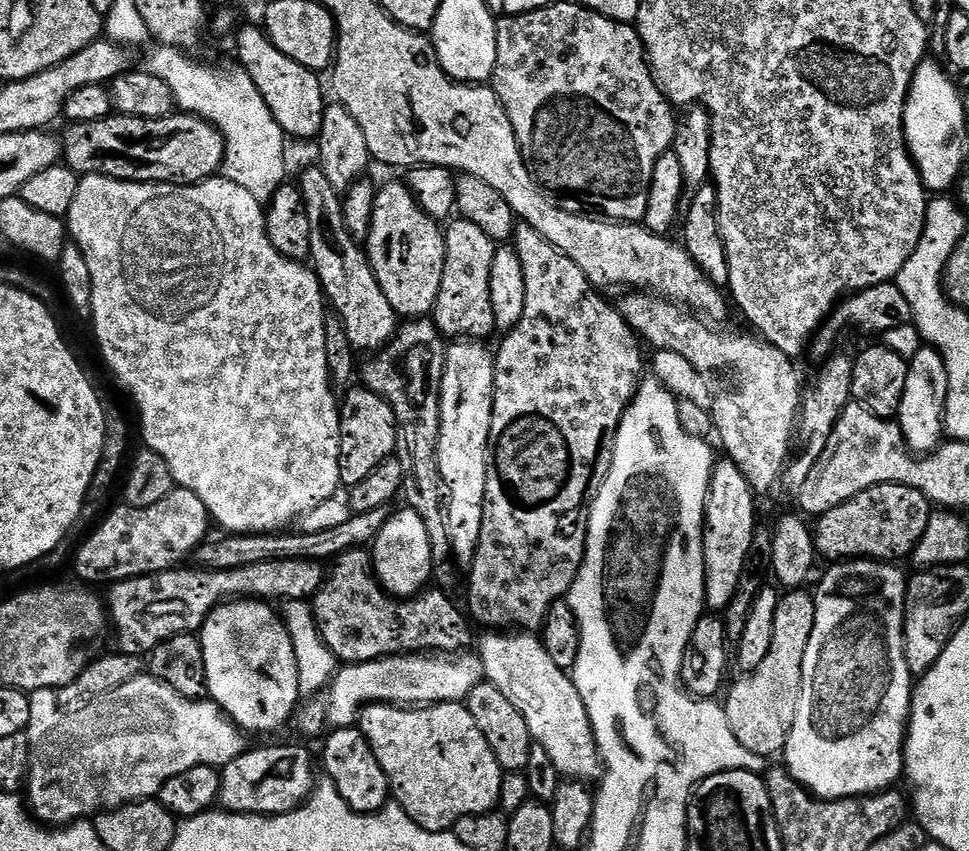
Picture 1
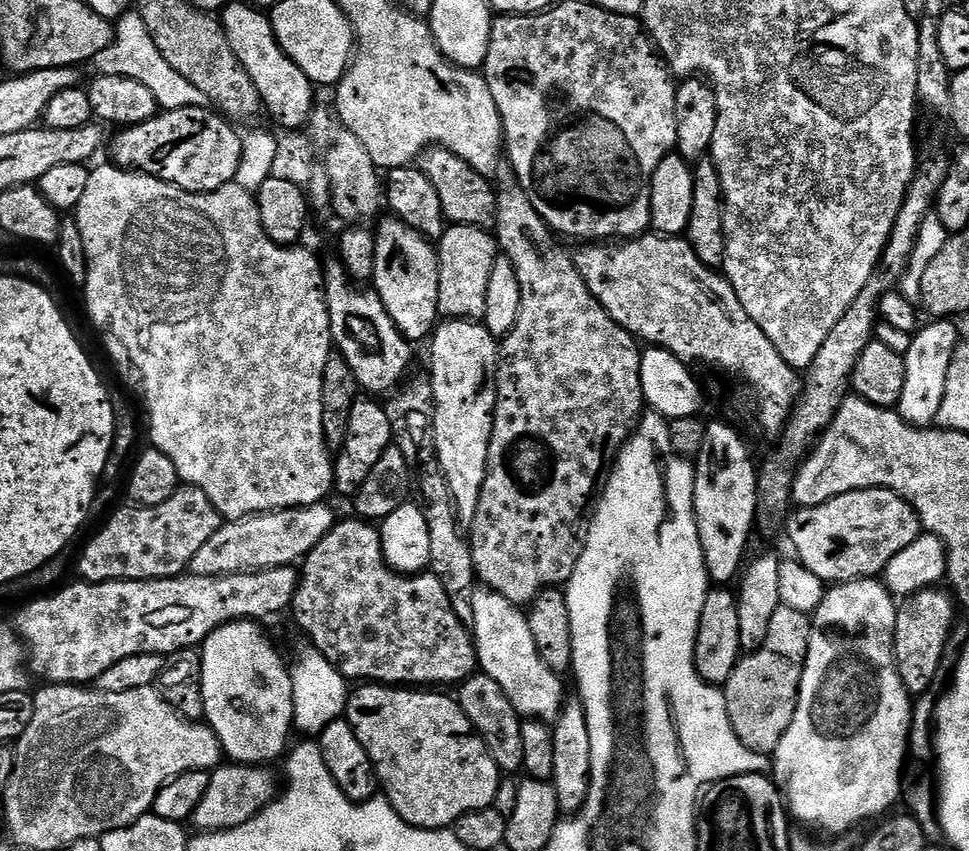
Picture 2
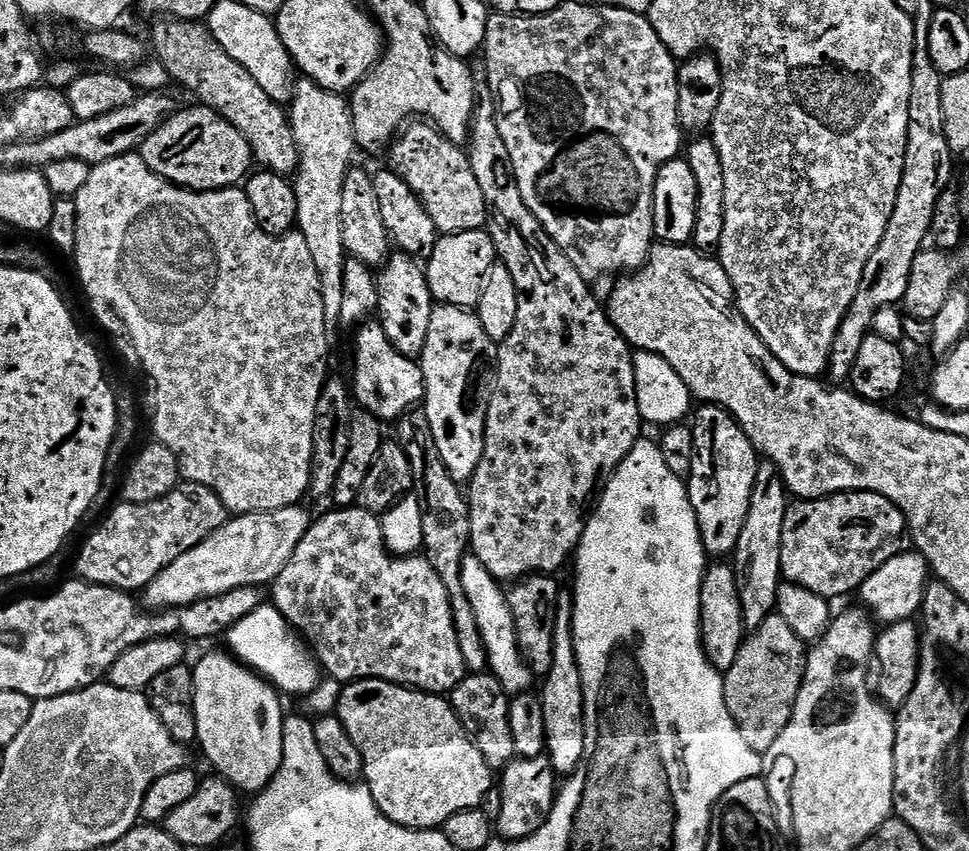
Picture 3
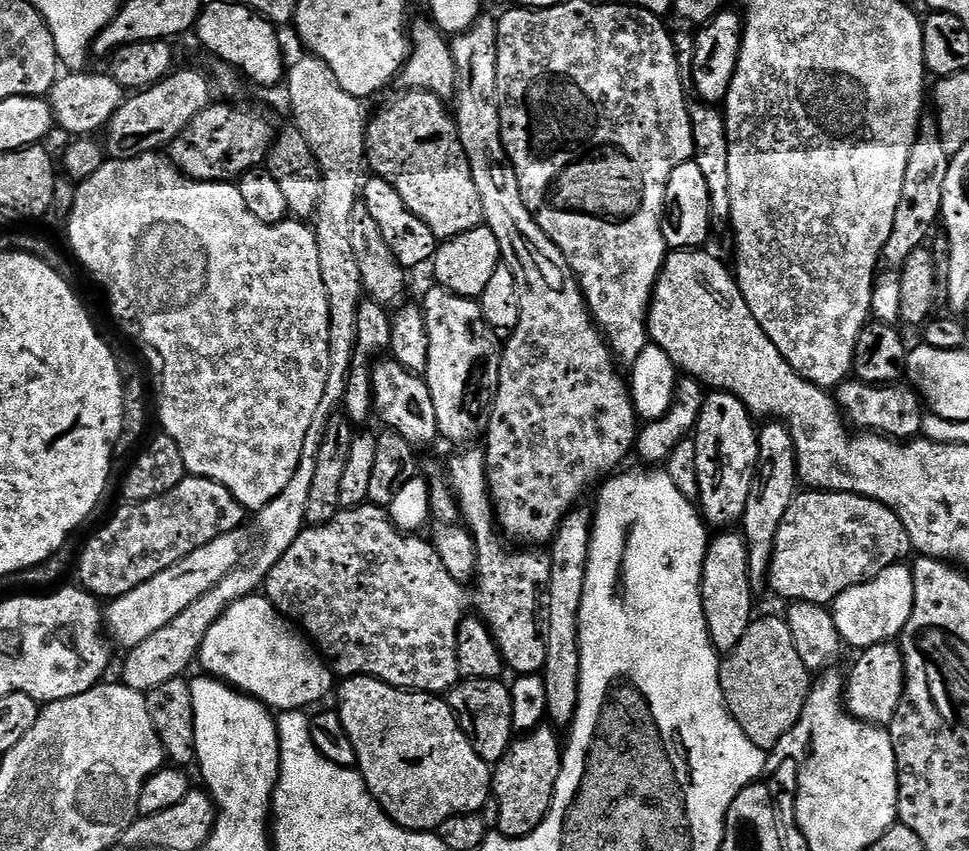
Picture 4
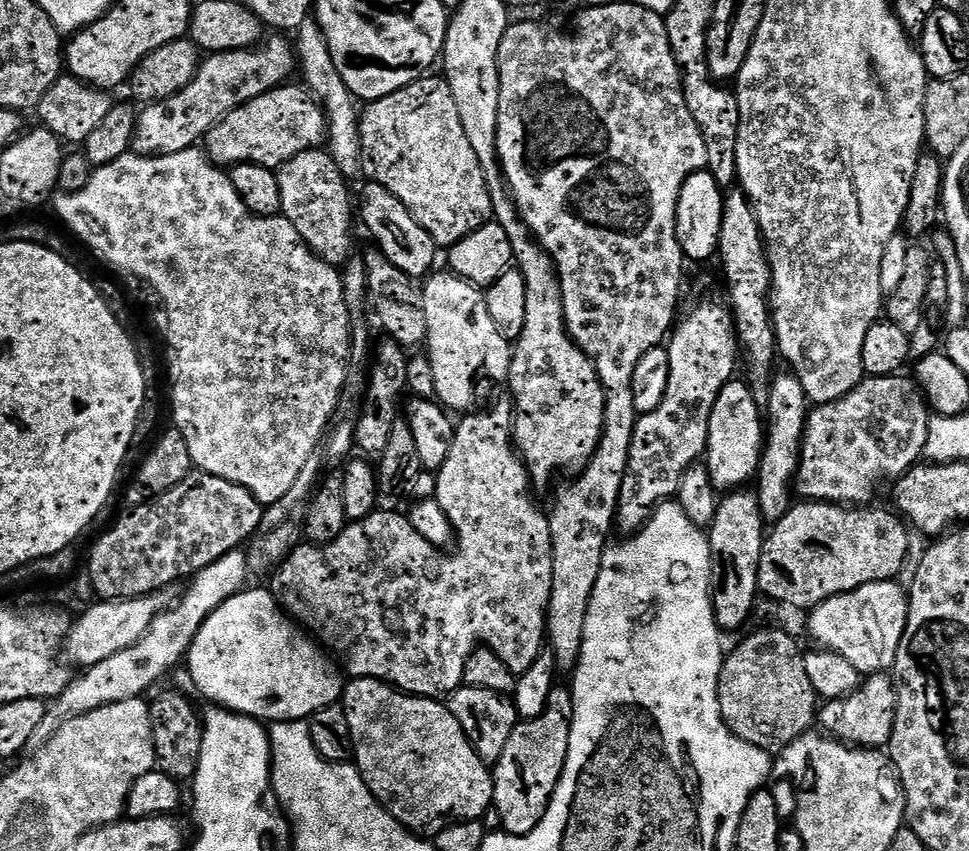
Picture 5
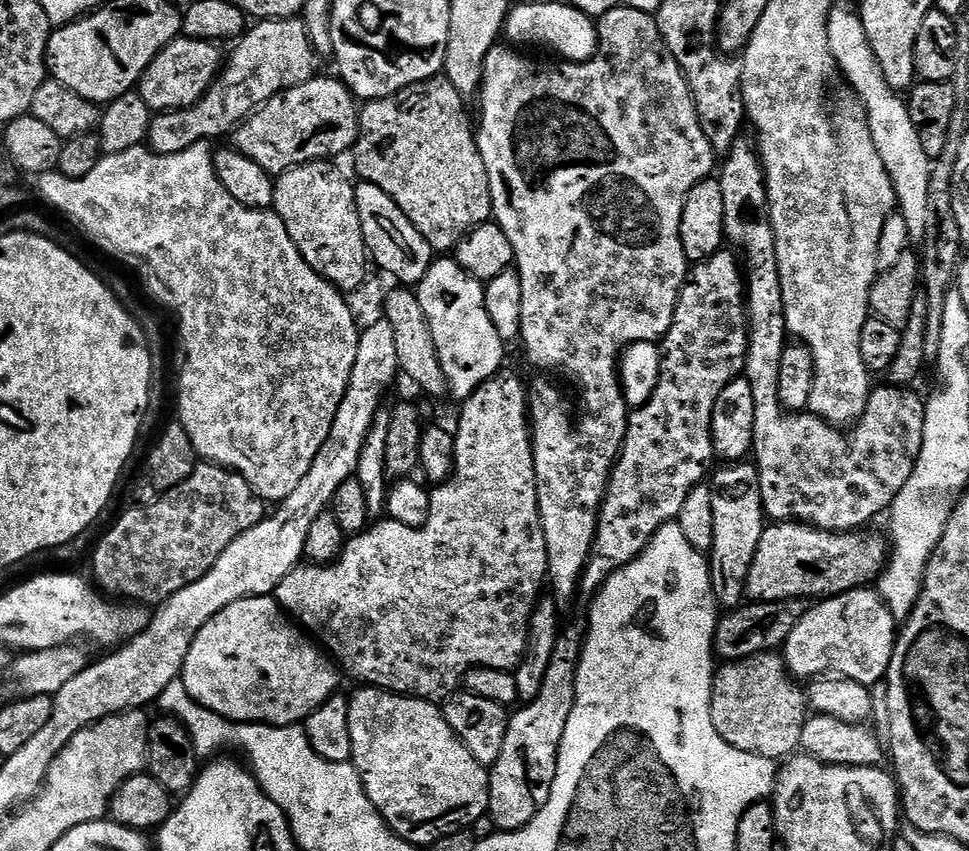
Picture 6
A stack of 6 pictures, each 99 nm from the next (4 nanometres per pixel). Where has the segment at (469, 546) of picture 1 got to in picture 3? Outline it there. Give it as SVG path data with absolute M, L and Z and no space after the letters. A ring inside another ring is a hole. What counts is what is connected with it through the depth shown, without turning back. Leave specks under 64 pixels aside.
M448 304L433 307L430 334L426 338L424 351L418 357L425 387L422 410L430 422L430 430L434 434L434 442L438 446L438 454L442 454L446 470L461 486L471 481L472 475L482 462L486 418L496 385L496 349L497 345L493 344L492 339L482 330L475 311L453 310Z

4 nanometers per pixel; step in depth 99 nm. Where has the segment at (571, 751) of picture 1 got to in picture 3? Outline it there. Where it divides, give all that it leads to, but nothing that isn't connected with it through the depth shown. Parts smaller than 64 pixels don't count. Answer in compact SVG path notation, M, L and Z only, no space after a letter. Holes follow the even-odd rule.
M469 554L463 560L462 586L465 587L466 596L473 607L474 618L477 619L478 632L487 654L487 669L502 682L502 688L509 694L529 693L533 689L532 684L536 682L536 677L525 663L517 644L513 611L510 610L507 593L501 590L501 583L493 578L476 556Z

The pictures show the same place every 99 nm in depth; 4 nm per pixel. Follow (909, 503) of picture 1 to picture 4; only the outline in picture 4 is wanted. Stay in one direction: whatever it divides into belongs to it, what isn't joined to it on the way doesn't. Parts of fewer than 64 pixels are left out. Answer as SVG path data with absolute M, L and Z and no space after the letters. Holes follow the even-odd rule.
M804 490L801 491L790 502L790 510L783 512L784 517L778 526L778 534L774 542L772 550L772 564L768 568L766 577L767 583L772 583L772 588L778 595L784 599L784 602L803 602L806 604L819 604L821 606L831 605L832 601L836 600L846 590L850 590L854 586L864 584L868 580L874 579L878 574L882 574L882 570L886 570L892 564L899 564L907 561L909 558L908 552L913 551L912 539L908 537L908 532L904 528L904 524L896 515L893 509L886 507L884 504L872 500L869 496L859 496L853 492L821 492L819 490Z

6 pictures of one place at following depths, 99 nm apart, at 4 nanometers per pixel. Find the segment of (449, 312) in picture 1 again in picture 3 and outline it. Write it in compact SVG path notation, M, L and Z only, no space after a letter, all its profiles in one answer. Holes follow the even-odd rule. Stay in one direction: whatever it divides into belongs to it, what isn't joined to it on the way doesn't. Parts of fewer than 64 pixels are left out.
M496 210L489 211L488 232L463 232L462 234L441 235L431 256L426 260L428 285L433 301L437 305L448 304L453 310L472 310L482 298L484 279L492 265L497 263L496 249L500 240L492 240L500 228L496 228Z

